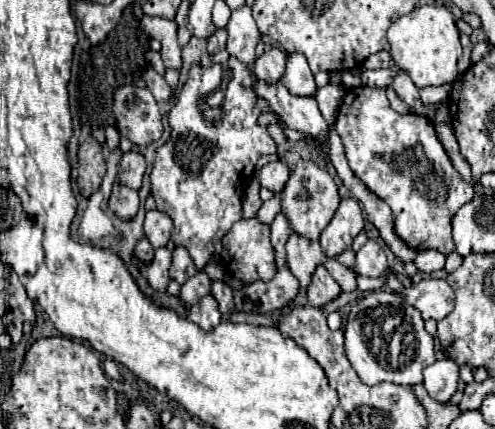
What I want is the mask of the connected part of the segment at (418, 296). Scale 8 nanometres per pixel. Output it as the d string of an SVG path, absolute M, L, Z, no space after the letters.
M424 278L418 284L406 288L404 298L408 304L420 310L424 320L442 320L454 310L454 290L446 280Z

